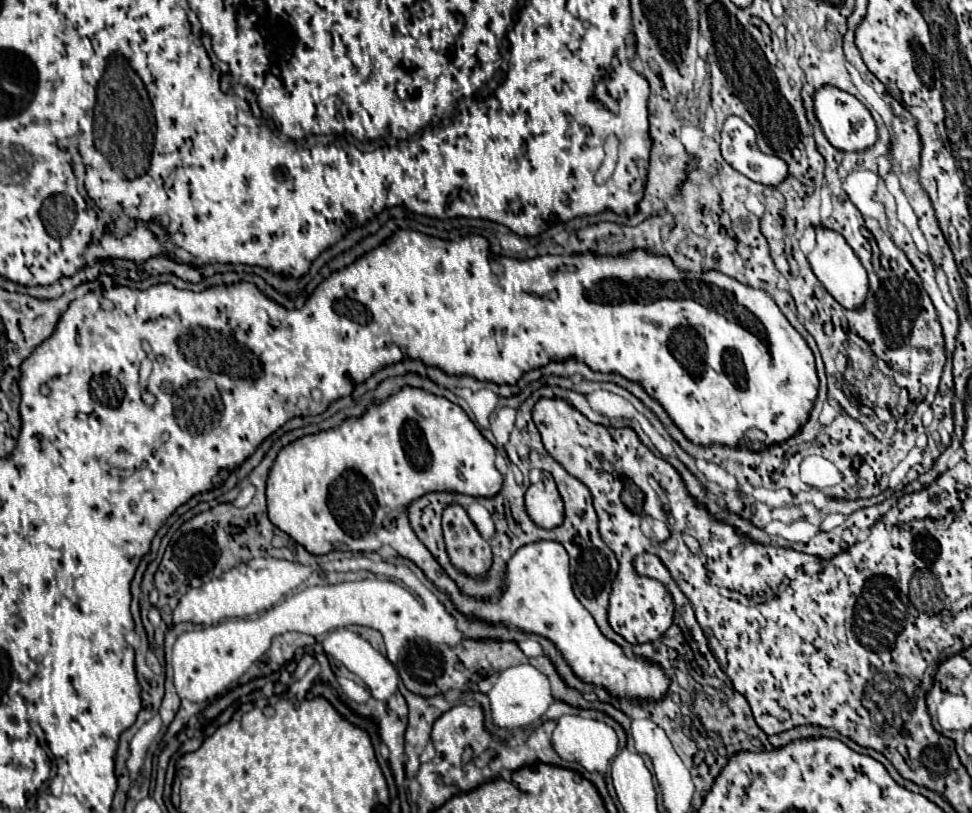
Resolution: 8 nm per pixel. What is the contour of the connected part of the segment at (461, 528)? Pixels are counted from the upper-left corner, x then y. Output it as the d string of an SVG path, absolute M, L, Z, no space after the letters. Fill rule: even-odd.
M460 505L444 509L442 529L452 565L468 577L486 577L492 567L490 545L482 539Z

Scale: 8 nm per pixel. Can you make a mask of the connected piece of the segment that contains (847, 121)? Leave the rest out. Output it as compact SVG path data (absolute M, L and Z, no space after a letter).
M824 85L822 89L818 89L814 93L814 109L816 109L816 117L822 125L822 131L826 135L826 139L832 143L832 147L840 149L840 151L866 151L870 149L876 141L878 141L878 133L876 133L876 123L870 115L870 111L850 93L840 91L832 85Z

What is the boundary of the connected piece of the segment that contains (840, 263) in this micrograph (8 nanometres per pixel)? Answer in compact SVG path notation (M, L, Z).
M818 227L816 229L816 239L818 239L818 245L808 255L808 261L812 265L814 275L818 277L818 281L826 287L826 291L844 309L860 309L864 305L864 299L866 299L866 293L868 293L868 277L866 277L866 269L862 267L860 259L854 255L854 251L846 243L846 239L836 231Z

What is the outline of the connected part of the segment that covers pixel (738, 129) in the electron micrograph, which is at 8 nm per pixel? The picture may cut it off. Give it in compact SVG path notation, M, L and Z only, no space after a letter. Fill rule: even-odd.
M728 117L722 127L722 157L736 171L762 185L778 185L788 177L788 165L776 155L764 155L754 145L752 127L740 117Z

